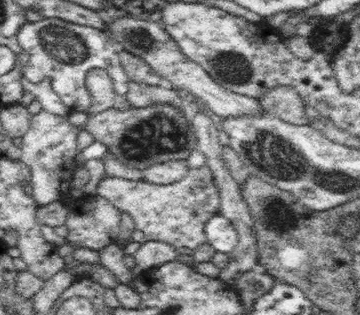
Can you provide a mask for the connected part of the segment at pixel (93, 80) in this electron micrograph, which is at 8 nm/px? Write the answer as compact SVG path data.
M91 70L86 76L86 87L90 91L91 106L85 113L95 114L107 109L128 109L133 107L125 95L115 92L111 77L106 76L106 71Z

